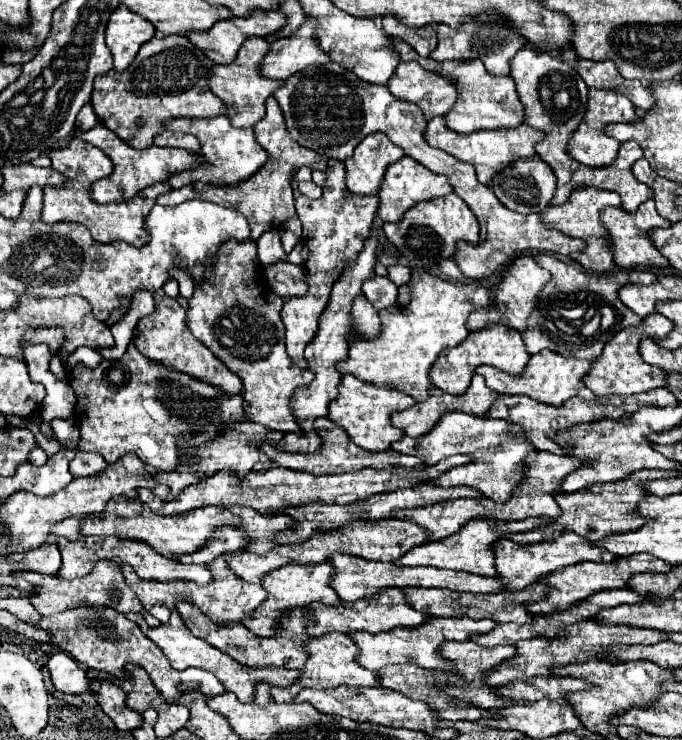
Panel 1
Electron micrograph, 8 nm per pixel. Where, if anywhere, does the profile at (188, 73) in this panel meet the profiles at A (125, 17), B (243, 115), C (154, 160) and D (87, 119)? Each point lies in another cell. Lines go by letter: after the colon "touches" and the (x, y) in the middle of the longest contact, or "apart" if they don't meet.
A: touches (134, 58)
B: touches (213, 91)
C: touches (123, 139)
D: touches (95, 113)

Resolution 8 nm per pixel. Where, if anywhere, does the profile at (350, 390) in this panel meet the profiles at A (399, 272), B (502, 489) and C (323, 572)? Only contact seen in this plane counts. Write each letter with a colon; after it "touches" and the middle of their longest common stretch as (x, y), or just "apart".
A: apart
B: touches (396, 440)
C: apart

